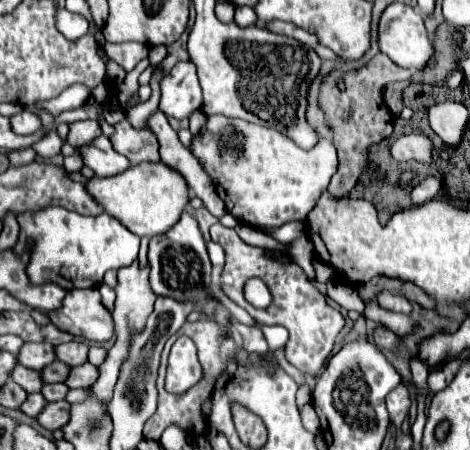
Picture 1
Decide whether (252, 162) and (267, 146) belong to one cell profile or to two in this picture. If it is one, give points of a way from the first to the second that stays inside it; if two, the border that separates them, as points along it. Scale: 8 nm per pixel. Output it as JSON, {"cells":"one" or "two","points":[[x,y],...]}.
{"cells":"one","points":[[254,156]]}

